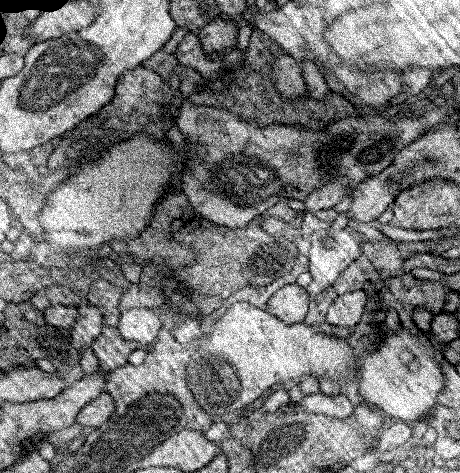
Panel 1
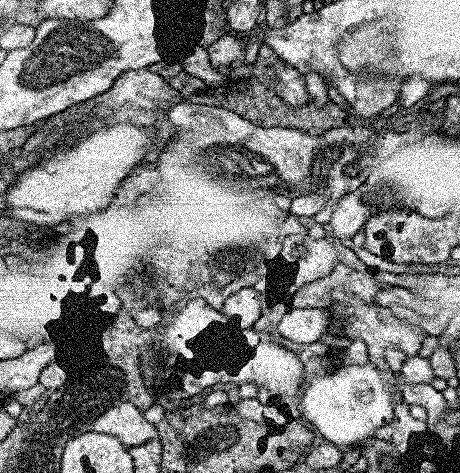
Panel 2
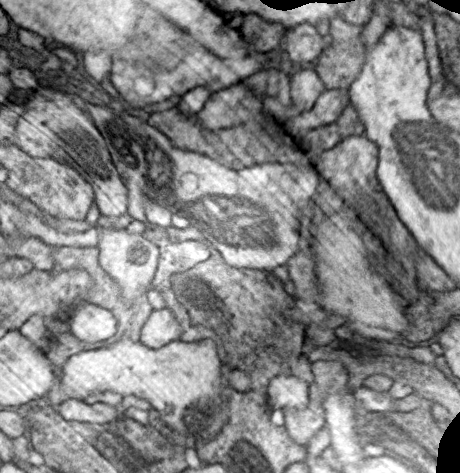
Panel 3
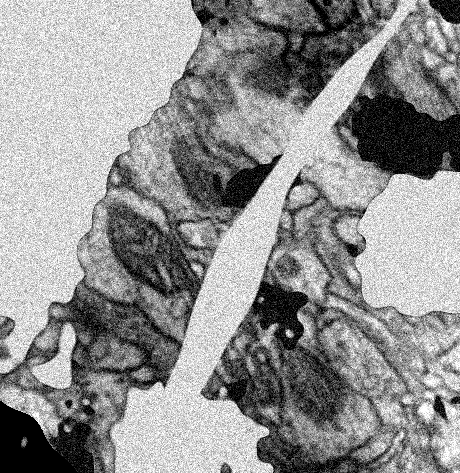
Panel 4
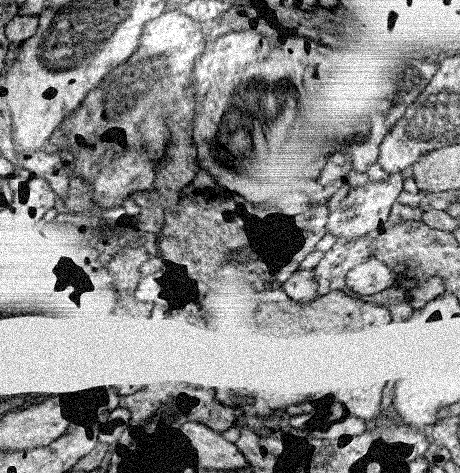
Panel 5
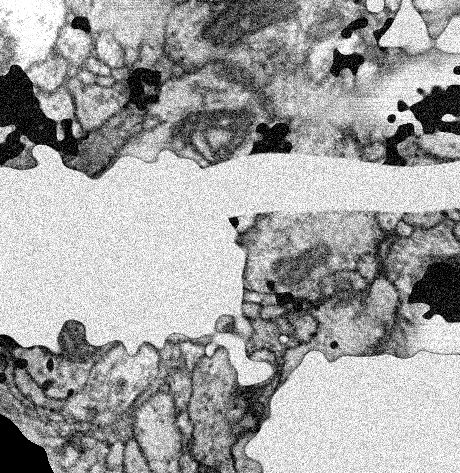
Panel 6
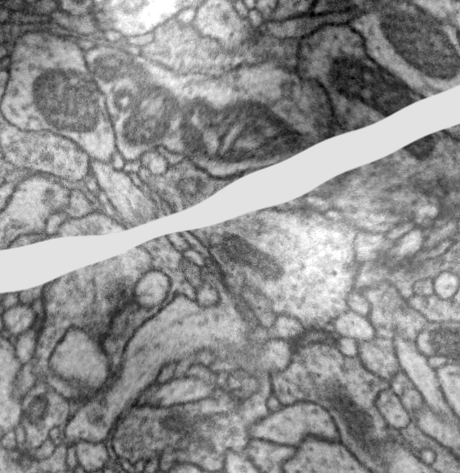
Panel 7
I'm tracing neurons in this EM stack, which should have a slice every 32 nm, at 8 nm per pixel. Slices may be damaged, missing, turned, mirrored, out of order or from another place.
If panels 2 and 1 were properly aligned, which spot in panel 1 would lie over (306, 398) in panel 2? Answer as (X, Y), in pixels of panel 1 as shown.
(365, 381)

